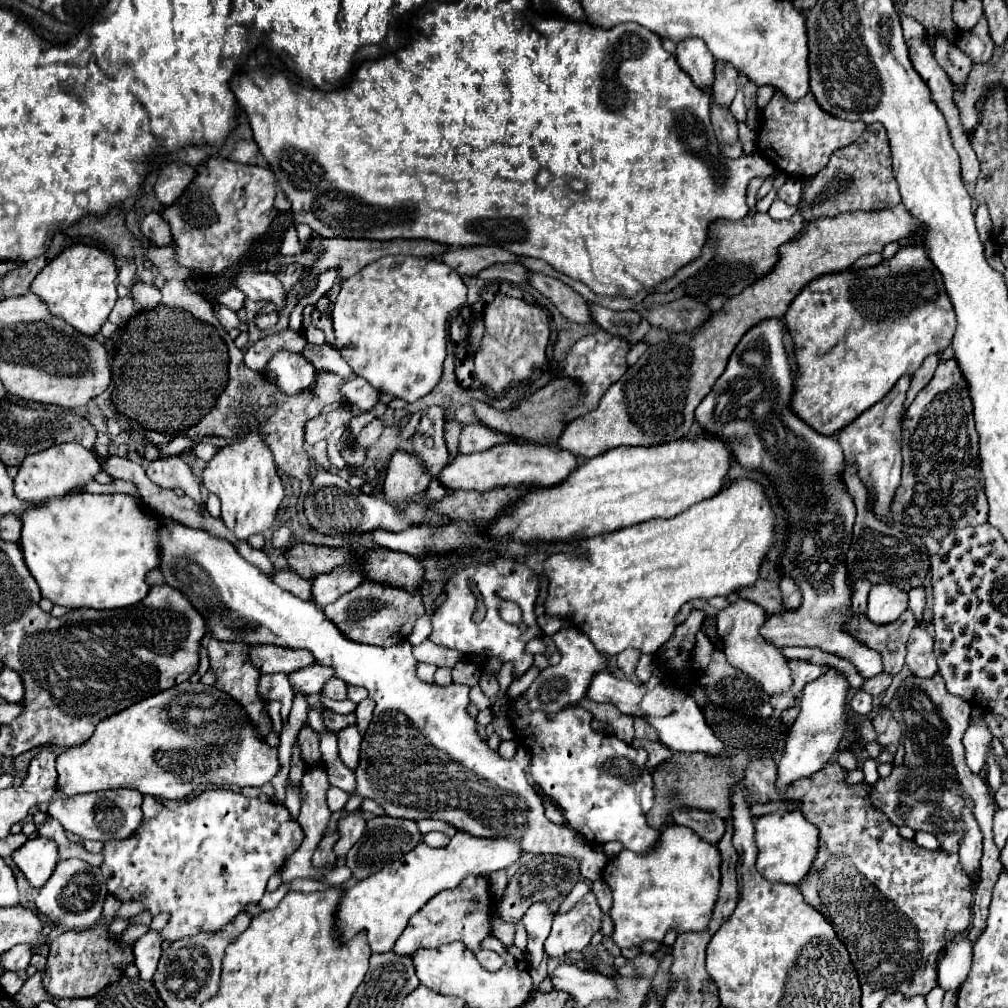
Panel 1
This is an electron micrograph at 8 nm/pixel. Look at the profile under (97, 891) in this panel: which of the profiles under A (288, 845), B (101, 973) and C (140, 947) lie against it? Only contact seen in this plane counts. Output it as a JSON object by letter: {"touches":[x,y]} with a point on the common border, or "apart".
{"A":{"touches":[104,879]},"B":{"touches":[78,930]},"C":"apart"}

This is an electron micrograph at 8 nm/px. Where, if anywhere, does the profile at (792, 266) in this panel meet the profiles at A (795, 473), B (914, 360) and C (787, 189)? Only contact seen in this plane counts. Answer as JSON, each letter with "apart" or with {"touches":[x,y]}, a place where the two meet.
{"A":{"touches":[728,360]},"B":{"touches":[809,283]},"C":"apart"}

